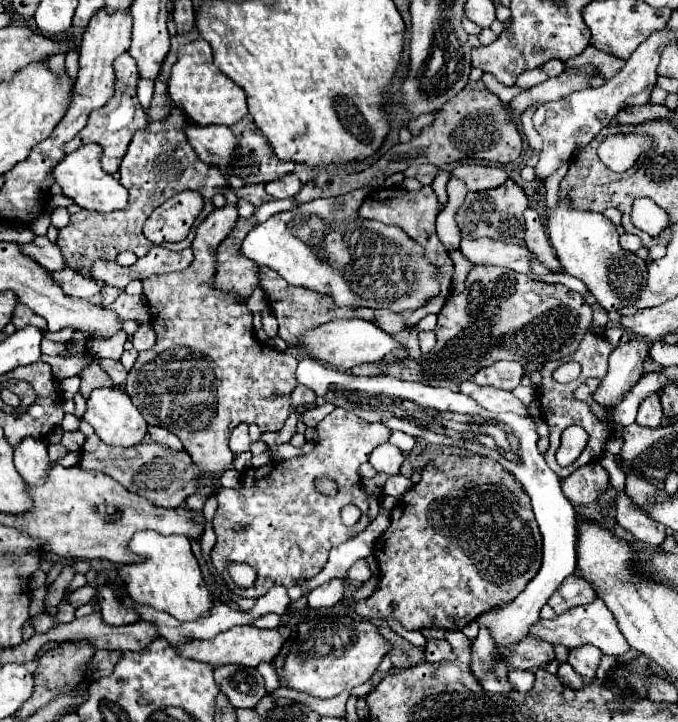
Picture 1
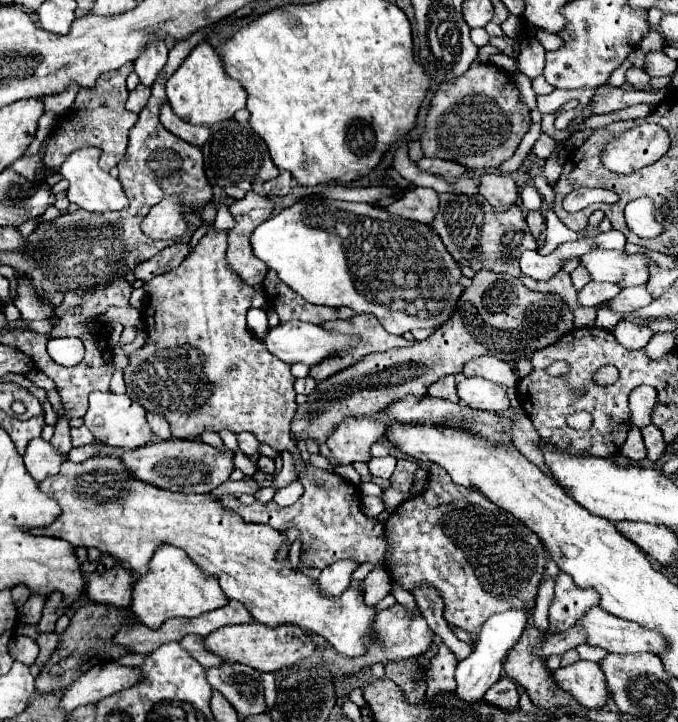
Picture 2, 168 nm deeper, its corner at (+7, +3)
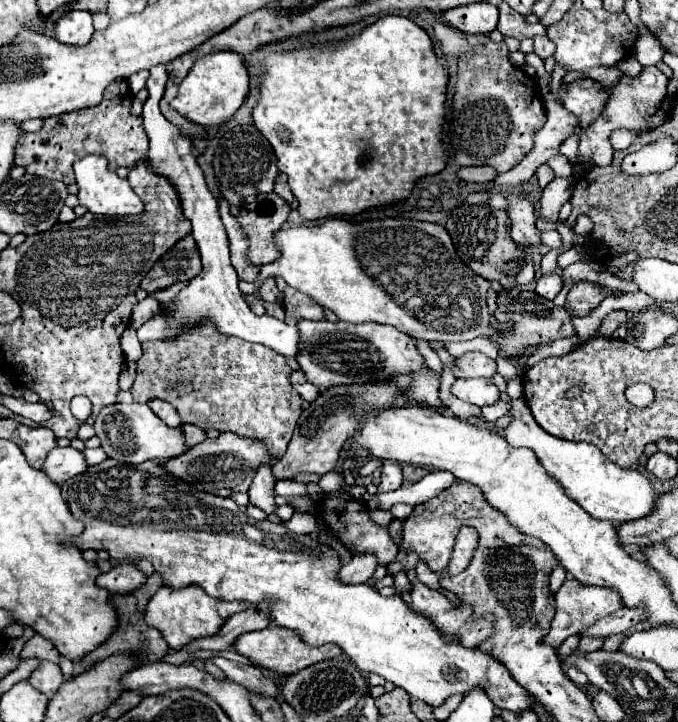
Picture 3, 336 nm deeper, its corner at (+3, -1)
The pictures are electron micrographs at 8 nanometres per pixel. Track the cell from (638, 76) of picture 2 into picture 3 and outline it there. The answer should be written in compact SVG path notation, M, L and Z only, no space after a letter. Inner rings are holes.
M630 55L628 59L620 61L620 69L622 69L624 75L628 75L628 77L638 77L640 71L642 71L642 65L640 65L640 63Z

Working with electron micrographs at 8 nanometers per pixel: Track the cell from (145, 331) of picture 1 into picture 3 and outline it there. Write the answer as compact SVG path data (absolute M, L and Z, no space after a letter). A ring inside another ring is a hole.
M130 325L124 335L120 337L120 343L122 343L122 351L124 355L130 359L130 361L138 361L138 357L142 355L142 347L140 347L140 341L136 337L136 329Z

